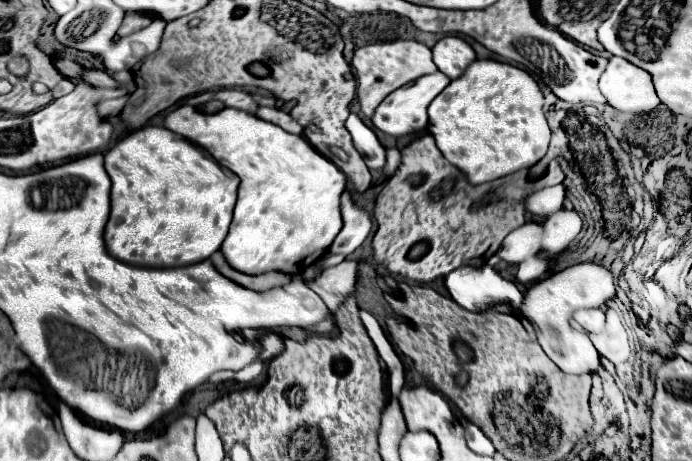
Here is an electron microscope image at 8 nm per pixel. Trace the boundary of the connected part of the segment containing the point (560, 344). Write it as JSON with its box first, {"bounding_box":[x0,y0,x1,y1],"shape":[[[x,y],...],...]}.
{"bounding_box":[520,262,616,374],"shape":[[[586,262],[586,264],[576,264],[566,270],[560,270],[546,280],[534,282],[524,294],[520,310],[536,328],[538,342],[548,354],[548,358],[562,372],[596,374],[600,368],[600,354],[588,336],[584,336],[582,332],[570,326],[570,320],[578,308],[596,308],[598,304],[606,304],[606,300],[614,298],[614,294],[616,294],[616,286],[610,270]]]}

